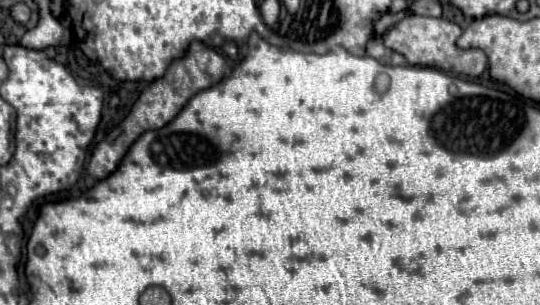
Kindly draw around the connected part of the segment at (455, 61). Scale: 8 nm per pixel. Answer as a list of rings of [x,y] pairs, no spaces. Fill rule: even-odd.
[[[405,16],[385,34],[385,46],[403,54],[407,62],[413,66],[431,66],[451,74],[477,78],[487,68],[487,56],[479,48],[471,48],[471,50],[457,48],[455,40],[459,36],[461,36],[461,28],[449,20],[427,18],[427,16]]]

